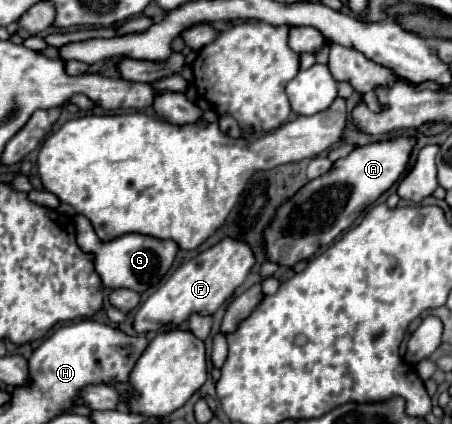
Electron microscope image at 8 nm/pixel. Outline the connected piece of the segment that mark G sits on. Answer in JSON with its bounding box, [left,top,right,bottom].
[75,216,179,292]

